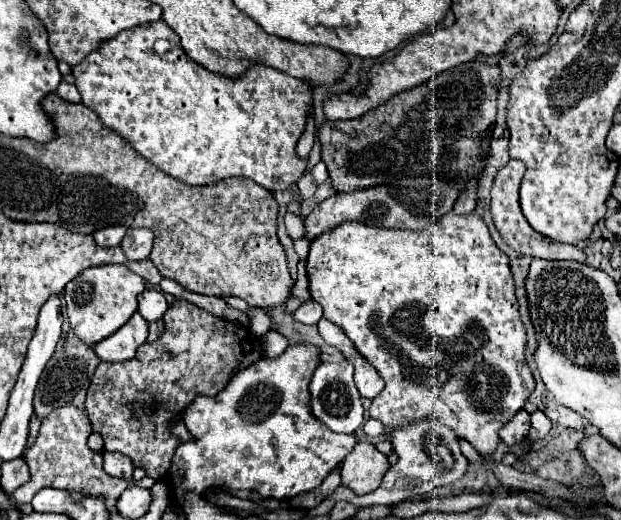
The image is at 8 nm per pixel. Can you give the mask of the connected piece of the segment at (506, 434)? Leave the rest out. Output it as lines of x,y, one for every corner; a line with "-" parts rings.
520,409
516,413
516,417
512,417
510,421
506,421
500,429
500,441
506,445
514,445
514,443
522,443
526,433
530,429
530,413

